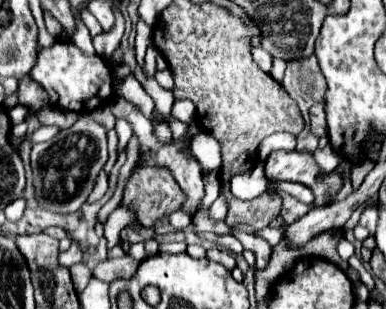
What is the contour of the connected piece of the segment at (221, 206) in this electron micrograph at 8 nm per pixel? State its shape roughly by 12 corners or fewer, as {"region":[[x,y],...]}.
{"region":[[226,197],[218,199],[208,207],[212,219],[224,219],[228,211]]}

